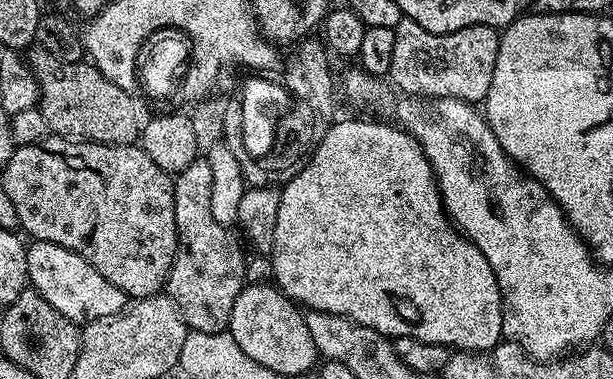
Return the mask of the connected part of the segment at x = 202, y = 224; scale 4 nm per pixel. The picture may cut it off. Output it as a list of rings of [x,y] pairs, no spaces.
[[[204,158],[184,166],[173,182],[178,245],[165,291],[176,302],[189,331],[220,334],[229,329],[232,306],[236,306],[236,298],[246,284],[248,256],[242,253],[239,237],[212,218],[212,169]]]

